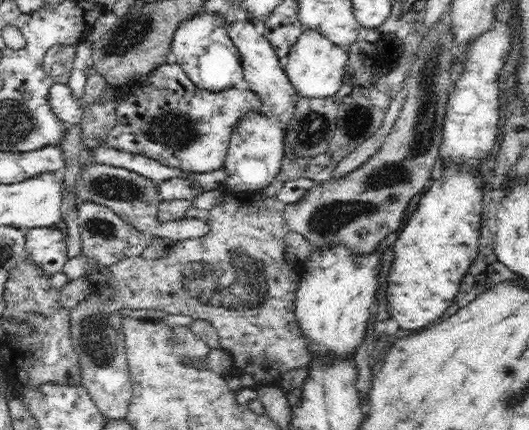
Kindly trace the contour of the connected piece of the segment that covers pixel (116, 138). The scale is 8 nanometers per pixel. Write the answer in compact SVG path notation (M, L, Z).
M165 62L152 70L148 77L141 75L131 80L128 96L116 104L117 122L105 141L110 148L120 152L142 154L162 165L201 175L224 166L236 124L248 115L248 111L260 113L262 105L262 100L252 91L230 88L214 93L209 89L200 89L185 75L178 62L173 65Z

